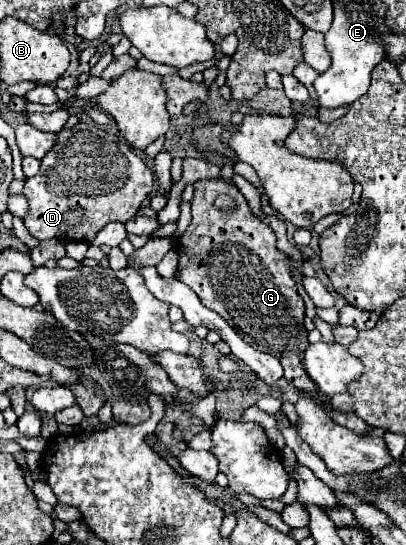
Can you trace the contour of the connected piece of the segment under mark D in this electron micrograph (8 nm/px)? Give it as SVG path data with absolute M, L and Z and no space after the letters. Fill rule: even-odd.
M77 123L73 129L63 129L57 133L57 143L47 153L47 157L41 159L39 173L25 181L23 195L29 203L29 213L23 219L25 227L37 241L59 239L89 243L107 223L127 223L131 217L135 217L145 197L153 191L153 179L153 171L133 153L123 137L111 135L91 123Z

